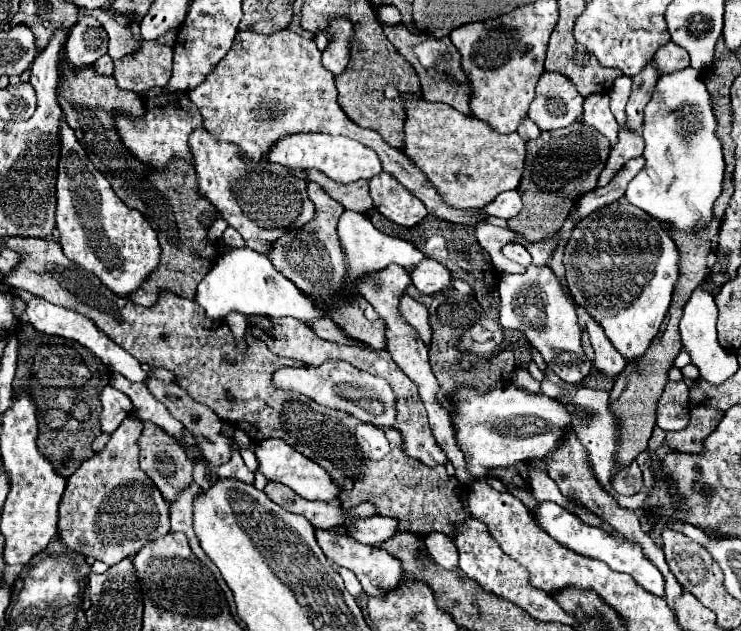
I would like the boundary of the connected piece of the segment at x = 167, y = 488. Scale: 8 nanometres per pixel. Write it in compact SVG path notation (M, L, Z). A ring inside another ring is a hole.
M149 421L143 423L143 433L139 437L139 465L151 477L151 481L161 489L167 501L173 501L173 495L177 495L181 487L187 487L193 481L191 479L193 461L187 457L183 445L175 437L167 435L159 425Z

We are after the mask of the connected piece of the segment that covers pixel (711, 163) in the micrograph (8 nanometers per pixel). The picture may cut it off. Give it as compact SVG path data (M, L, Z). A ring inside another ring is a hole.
M667 43L653 57L657 71L661 73L653 97L645 107L645 121L641 137L645 139L645 167L637 173L637 177L627 185L625 199L659 219L661 223L669 223L687 235L701 233L713 221L713 205L721 195L721 185L725 177L725 161L723 161L723 143L717 135L717 117L713 111L713 97L707 91L705 83L697 69L689 67L689 55L679 49L675 43Z

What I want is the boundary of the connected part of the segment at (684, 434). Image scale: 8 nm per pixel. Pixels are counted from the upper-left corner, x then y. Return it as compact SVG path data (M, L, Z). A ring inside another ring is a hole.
M691 407L689 425L681 431L667 431L665 443L681 453L703 451L703 439L719 425L723 419L721 411L711 411L707 407Z

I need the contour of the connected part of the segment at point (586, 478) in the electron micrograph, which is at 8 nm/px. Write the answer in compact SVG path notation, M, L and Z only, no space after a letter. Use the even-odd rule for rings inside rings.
M569 431L569 439L565 439L565 443L561 445L561 449L553 451L553 455L549 455L549 459L545 459L545 461L547 461L547 473L549 473L549 477L559 485L559 489L561 489L561 493L563 493L565 497L575 499L579 505L585 505L591 513L595 513L595 515L601 517L605 523L609 523L609 525L611 525L615 531L619 531L623 537L627 537L627 539L631 539L631 541L635 541L635 543L641 545L643 555L645 555L645 557L661 571L661 575L665 577L665 601L667 601L667 605L673 609L673 607L675 607L675 601L681 597L683 589L681 589L681 585L677 583L677 579L673 577L673 573L669 571L669 567L667 567L667 563L665 563L663 551L653 543L653 539L651 539L647 533L641 531L641 523L639 523L639 517L635 515L635 511L619 507L619 503L601 487L601 483L599 483L599 479L595 477L593 467L591 467L591 463L589 463L587 451L585 451L585 447L579 443L577 435L575 435L573 431Z

